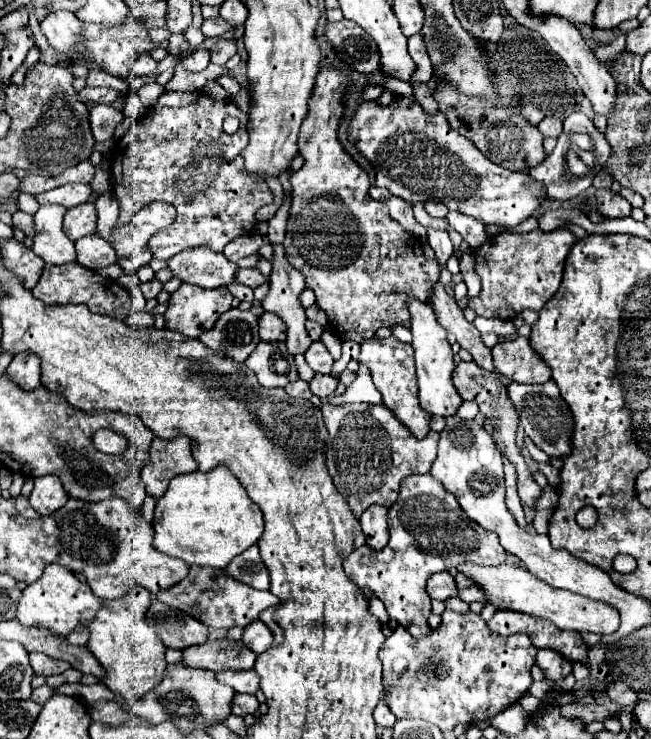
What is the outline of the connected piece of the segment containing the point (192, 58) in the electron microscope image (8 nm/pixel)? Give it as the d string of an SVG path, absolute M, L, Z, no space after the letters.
M200 49L200 51L194 51L190 53L188 57L182 59L182 65L188 69L188 71L204 71L210 63L210 53L206 49Z

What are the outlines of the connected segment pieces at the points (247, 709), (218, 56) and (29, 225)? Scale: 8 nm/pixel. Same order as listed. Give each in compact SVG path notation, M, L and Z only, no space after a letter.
M240 693L234 695L234 715L240 715L240 717L254 715L258 711L258 707L260 707L260 703L254 695L240 695Z
M220 39L214 47L212 47L212 63L216 63L216 65L220 65L220 67L224 67L226 65L226 61L232 57L232 55L236 55L236 43L232 41L232 39Z
M16 211L16 213L12 213L12 225L22 229L26 235L34 237L34 217L32 215L28 215L24 211Z

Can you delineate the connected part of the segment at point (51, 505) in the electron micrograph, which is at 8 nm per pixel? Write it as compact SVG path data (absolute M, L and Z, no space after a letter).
M48 475L48 477L38 477L34 479L34 489L30 495L30 505L40 513L40 515L50 515L64 507L68 501L68 495L60 483L58 477Z

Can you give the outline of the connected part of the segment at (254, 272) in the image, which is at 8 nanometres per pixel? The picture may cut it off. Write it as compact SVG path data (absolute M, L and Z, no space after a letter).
M254 267L254 269L240 269L240 271L238 271L238 281L244 283L244 285L248 285L248 287L252 287L252 289L256 289L258 285L268 283L268 277L264 277L264 275Z

